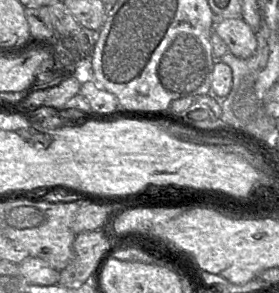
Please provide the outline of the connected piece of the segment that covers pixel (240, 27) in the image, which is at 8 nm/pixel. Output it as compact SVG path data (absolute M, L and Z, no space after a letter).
M243 18L216 19L213 32L225 42L229 52L238 58L249 58L256 51L255 33Z

